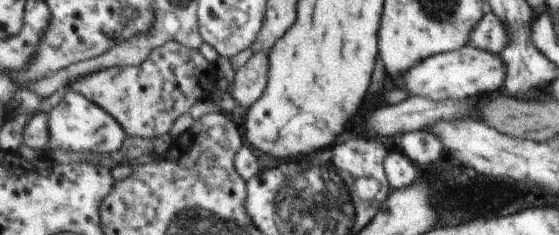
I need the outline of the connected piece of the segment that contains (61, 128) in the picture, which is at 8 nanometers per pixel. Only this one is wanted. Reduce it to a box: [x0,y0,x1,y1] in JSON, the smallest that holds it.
[46,89,129,154]

